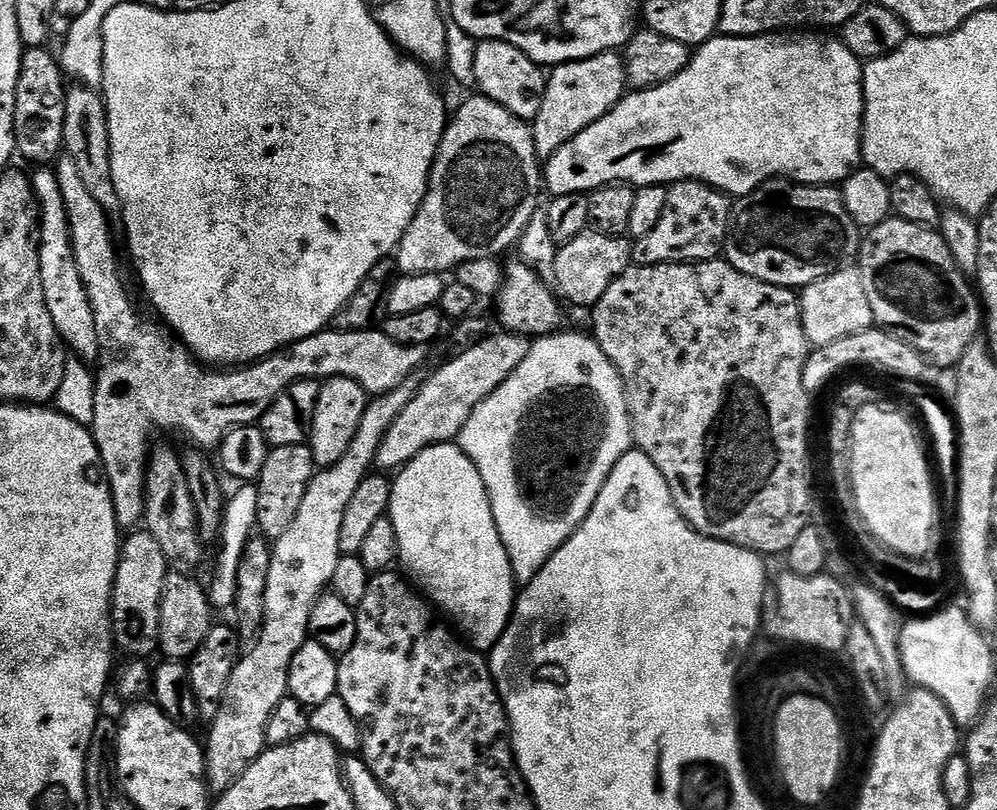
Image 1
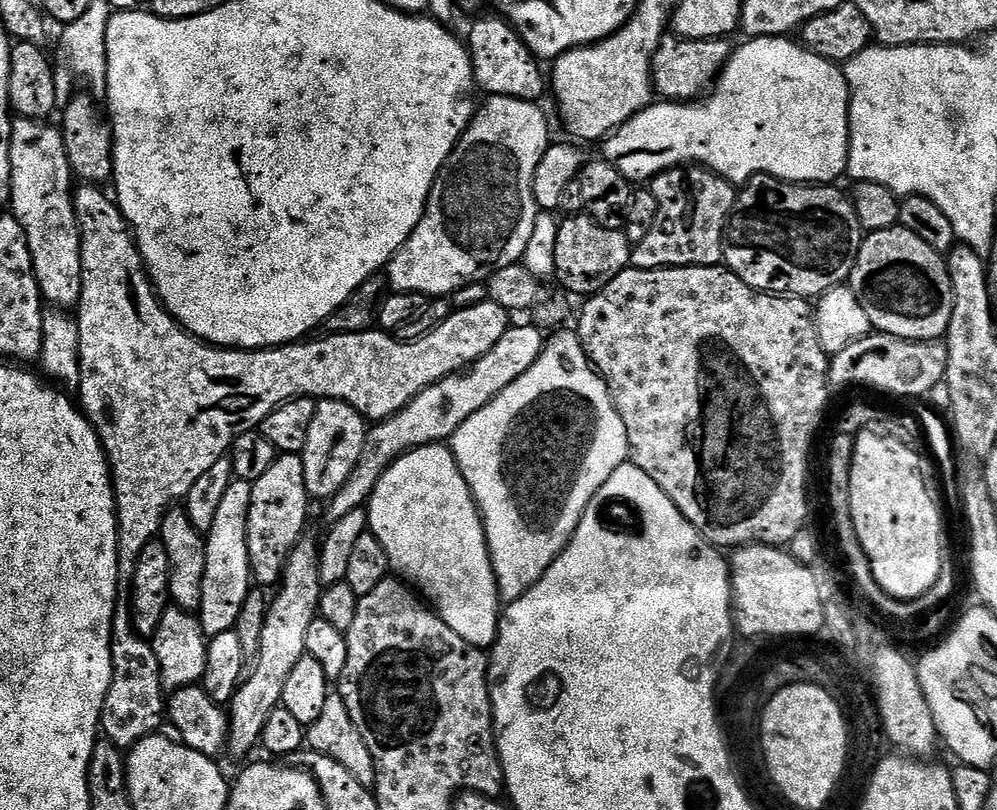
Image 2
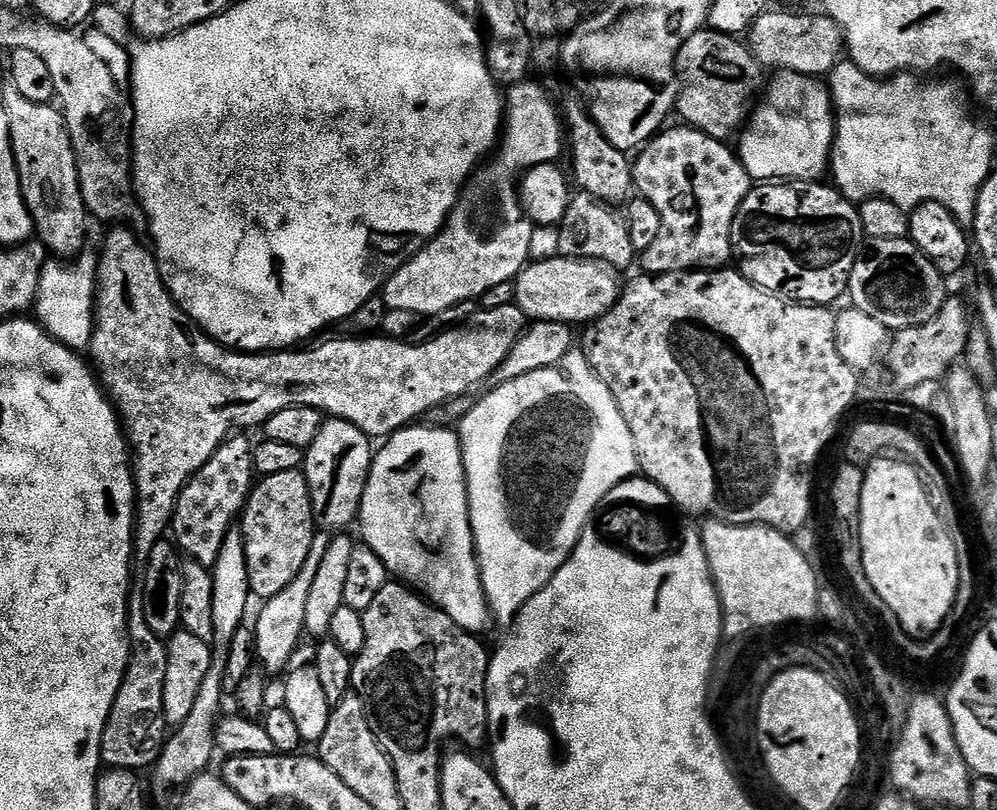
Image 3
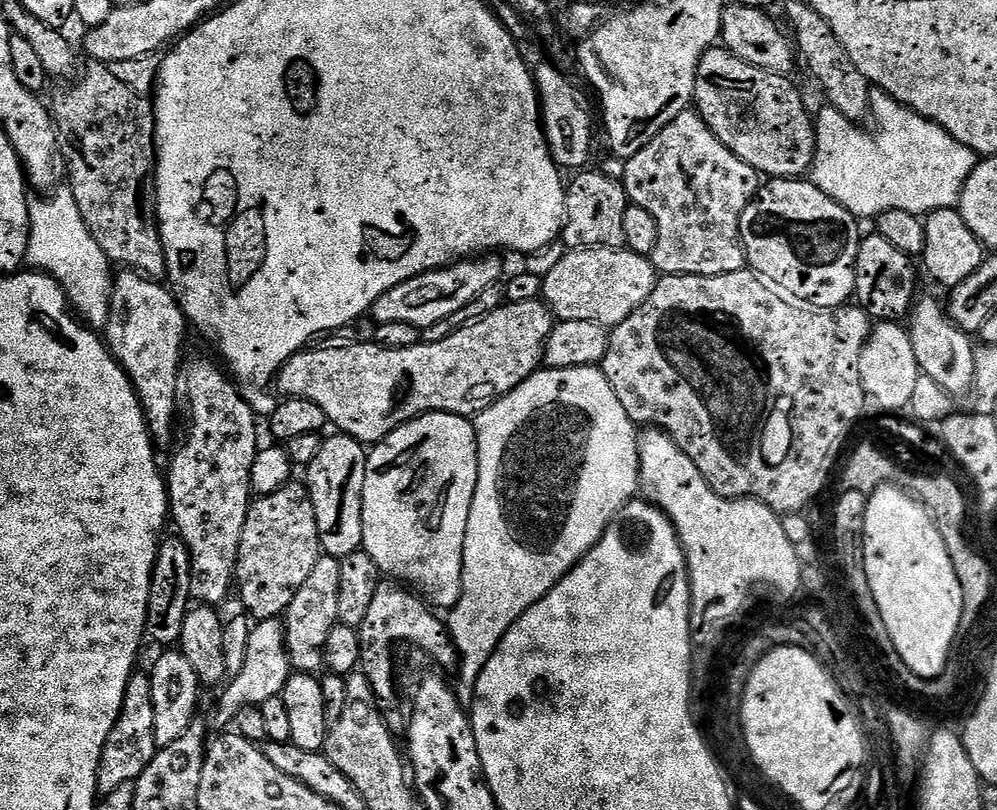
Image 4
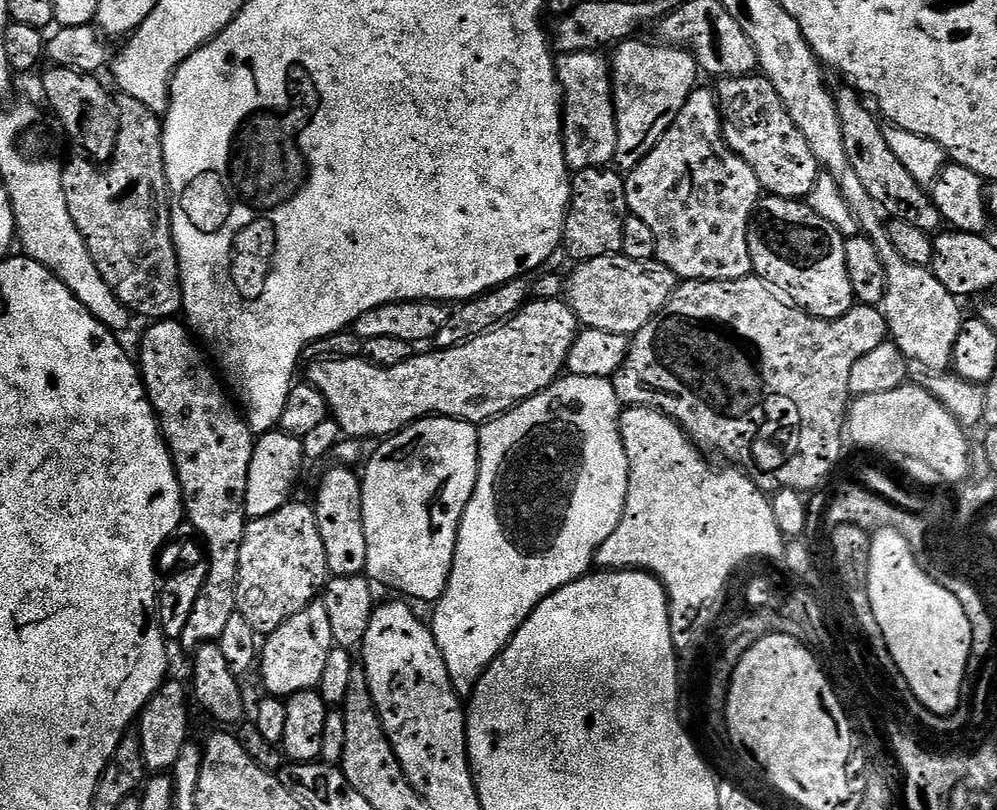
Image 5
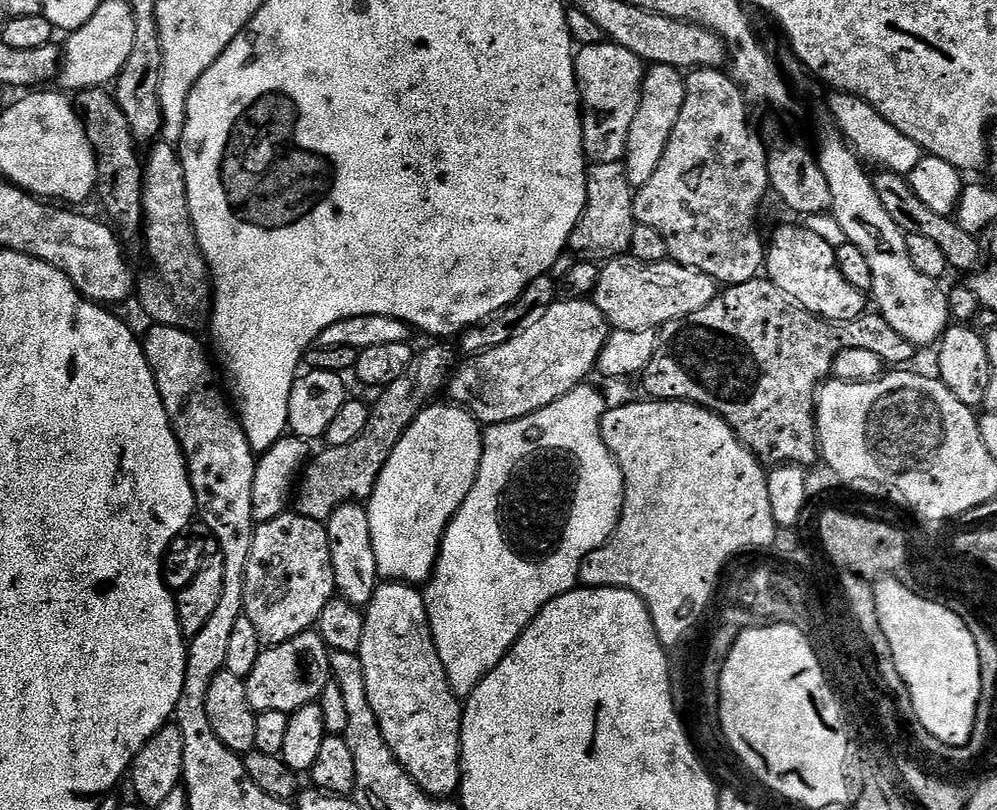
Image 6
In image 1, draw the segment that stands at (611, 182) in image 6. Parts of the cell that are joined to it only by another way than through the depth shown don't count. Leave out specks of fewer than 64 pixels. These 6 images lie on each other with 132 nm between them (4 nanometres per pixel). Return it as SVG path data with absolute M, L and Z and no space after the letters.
M585 230L577 234L572 241L557 247L557 260L554 262L553 281L557 293L565 301L584 310L610 290L610 282L614 282L632 264L633 241L623 236L607 236L605 232Z

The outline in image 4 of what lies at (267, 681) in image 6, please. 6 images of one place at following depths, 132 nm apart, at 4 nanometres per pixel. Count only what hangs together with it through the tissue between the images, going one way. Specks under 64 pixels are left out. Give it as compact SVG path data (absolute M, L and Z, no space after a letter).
M321 555L314 570L310 570L310 578L306 578L298 594L294 594L294 602L290 602L288 611L282 617L286 634L286 650L297 673L316 674L324 668L326 638L330 638L330 630L334 630L338 623L339 573L340 561L335 560L333 556Z

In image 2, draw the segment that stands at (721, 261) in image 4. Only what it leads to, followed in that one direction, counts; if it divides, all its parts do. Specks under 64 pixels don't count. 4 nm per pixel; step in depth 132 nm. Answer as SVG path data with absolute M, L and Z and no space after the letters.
M681 166L652 177L650 190L658 202L658 218L654 230L633 247L631 267L642 270L717 267L724 259L728 215L738 195L732 183L709 168Z

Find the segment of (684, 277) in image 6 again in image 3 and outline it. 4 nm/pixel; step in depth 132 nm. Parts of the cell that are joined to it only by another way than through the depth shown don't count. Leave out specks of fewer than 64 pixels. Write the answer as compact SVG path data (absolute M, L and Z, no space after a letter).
M556 255L549 260L533 260L525 264L514 281L514 303L529 321L545 320L569 326L587 326L602 318L616 305L622 291L617 269L601 260L579 260Z

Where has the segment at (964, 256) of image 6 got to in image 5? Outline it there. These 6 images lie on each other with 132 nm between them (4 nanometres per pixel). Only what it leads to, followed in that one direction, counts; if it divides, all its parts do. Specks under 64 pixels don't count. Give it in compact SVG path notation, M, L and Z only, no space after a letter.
M851 86L843 87L837 87L834 95L838 122L842 122L842 142L846 145L846 158L850 159L854 174L860 179L870 198L874 198L877 209L885 217L907 222L917 230L926 230L929 234L939 233L942 228L940 211L932 203L932 197L926 191L925 185L919 184L914 174L910 174L910 170L902 166L898 154L890 150L890 142L886 142L884 133L885 125L871 107L868 109L864 105L865 97Z

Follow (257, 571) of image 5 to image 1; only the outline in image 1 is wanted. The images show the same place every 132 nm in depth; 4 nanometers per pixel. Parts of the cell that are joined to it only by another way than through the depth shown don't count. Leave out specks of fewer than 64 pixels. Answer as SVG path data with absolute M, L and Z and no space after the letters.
M307 444L278 446L269 451L266 466L262 466L260 479L254 484L257 490L256 528L265 540L274 542L286 532L294 520L294 514L298 514L302 498L306 496L306 486L317 471L314 454Z

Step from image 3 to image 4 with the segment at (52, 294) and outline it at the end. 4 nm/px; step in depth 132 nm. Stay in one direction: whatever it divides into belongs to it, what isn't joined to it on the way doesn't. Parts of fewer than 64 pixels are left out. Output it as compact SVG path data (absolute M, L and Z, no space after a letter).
M57 187L45 196L48 196L45 200L32 198L28 202L30 242L27 263L35 271L45 272L58 281L75 315L87 327L93 330L107 329L112 305L114 265L106 258L102 246L98 246L94 234L90 234L78 210L78 202L74 202L71 187Z

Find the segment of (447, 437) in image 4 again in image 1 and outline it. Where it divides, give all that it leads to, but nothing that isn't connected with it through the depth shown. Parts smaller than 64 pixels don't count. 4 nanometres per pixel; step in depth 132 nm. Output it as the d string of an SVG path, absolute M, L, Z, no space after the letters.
M452 442L435 444L426 450L422 450L422 454L415 456L409 464L405 464L403 468L395 473L394 479L392 480L392 501L388 507L388 512L394 522L394 530L398 530L398 546L400 547L398 560L401 565L404 563L405 570L403 569L403 571L407 573L413 581L420 580L421 586L419 585L419 587L422 589L423 595L427 597L437 609L440 607L442 611L449 612L452 616L457 616L456 624L465 632L463 635L470 641L471 647L475 648L476 651L481 654L491 653L494 645L502 638L502 634L508 625L508 619L512 617L512 610L518 595L518 585L512 578L510 558L506 554L506 546L502 546L502 538L498 534L498 526L494 522L494 514L490 506L488 491L482 482L482 474L478 474L474 462L459 446Z

